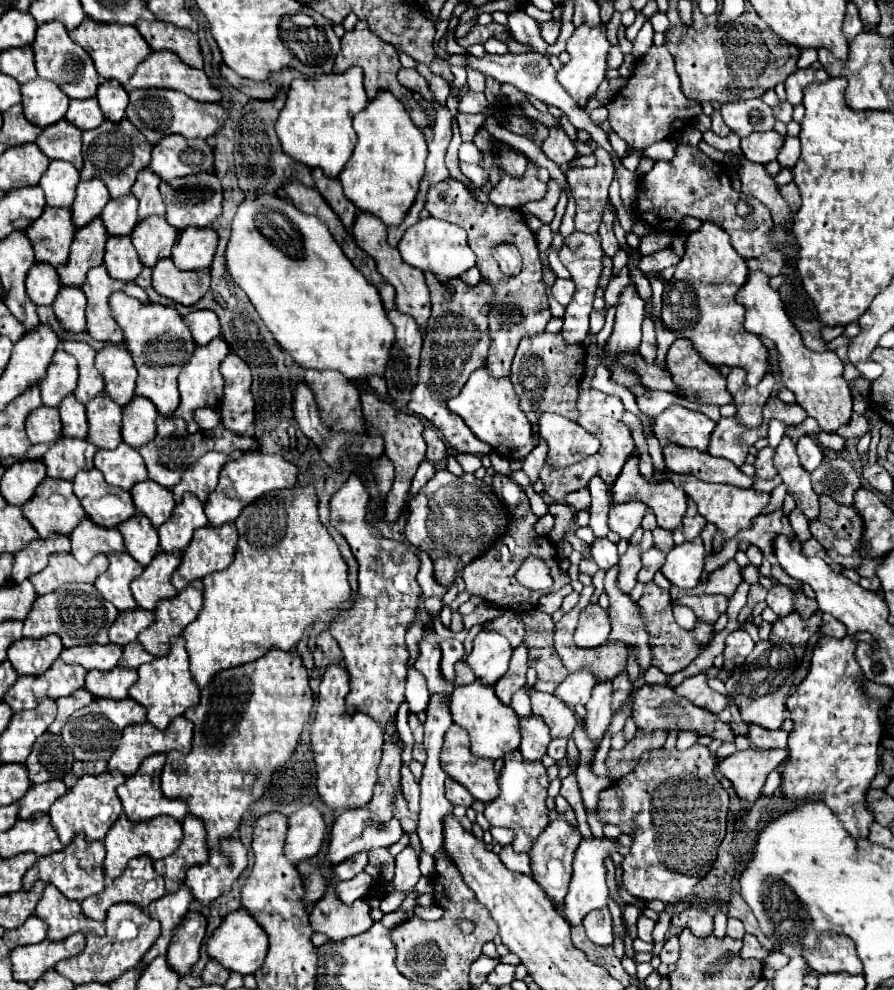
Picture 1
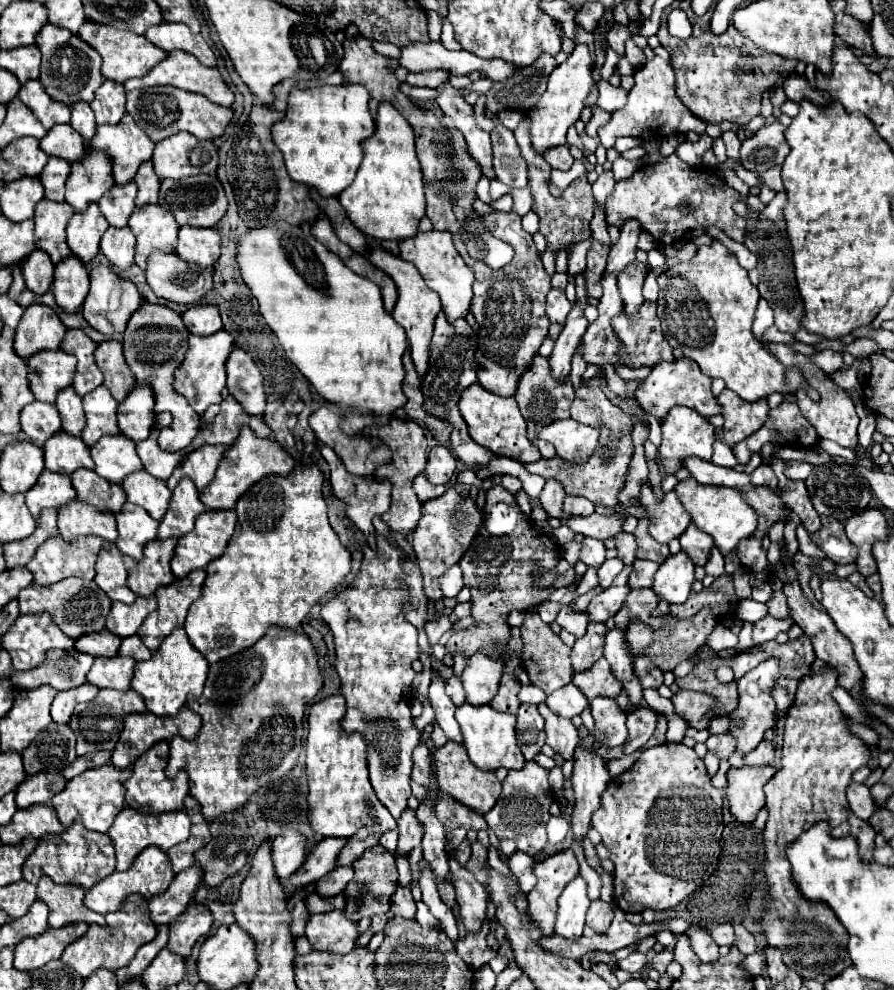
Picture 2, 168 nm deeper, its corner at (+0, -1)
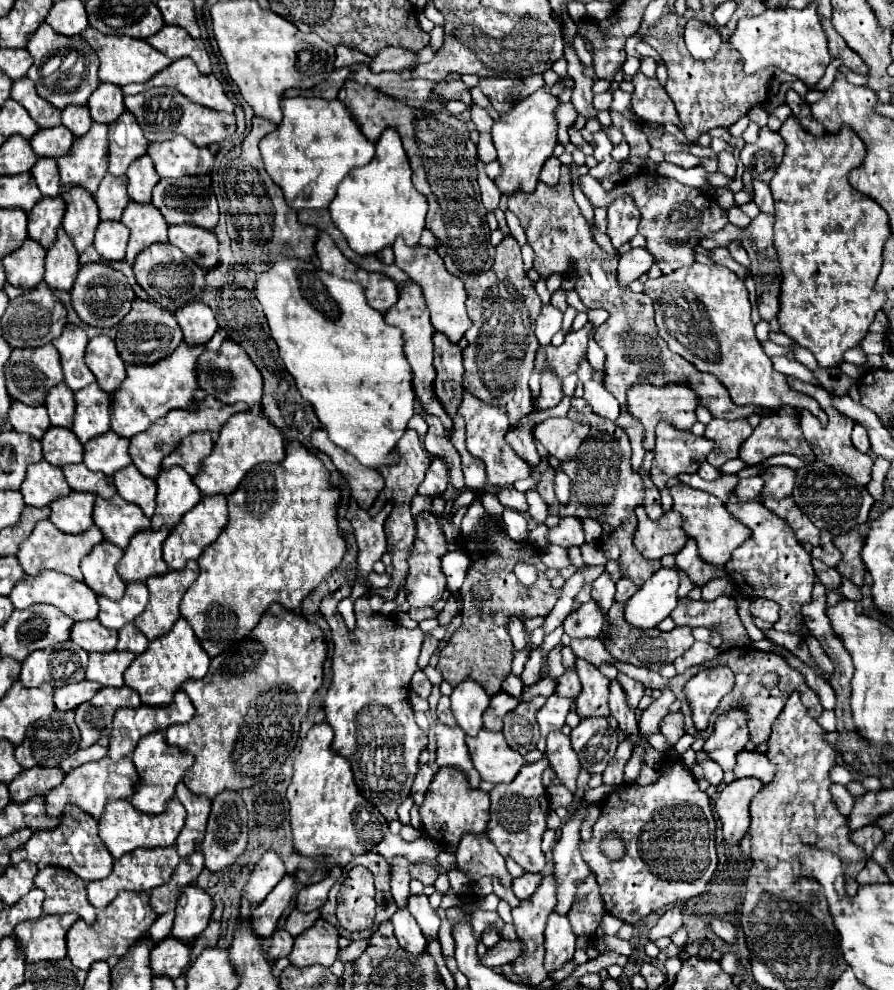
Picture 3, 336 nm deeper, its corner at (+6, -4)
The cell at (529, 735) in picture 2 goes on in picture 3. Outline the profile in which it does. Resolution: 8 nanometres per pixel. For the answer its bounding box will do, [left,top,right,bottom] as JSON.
[503,696,545,754]

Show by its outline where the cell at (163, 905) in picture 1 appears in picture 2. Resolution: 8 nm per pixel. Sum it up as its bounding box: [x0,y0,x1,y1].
[149,865,201,927]

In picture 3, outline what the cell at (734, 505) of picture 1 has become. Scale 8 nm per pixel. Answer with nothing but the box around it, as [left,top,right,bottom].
[671,484,749,566]

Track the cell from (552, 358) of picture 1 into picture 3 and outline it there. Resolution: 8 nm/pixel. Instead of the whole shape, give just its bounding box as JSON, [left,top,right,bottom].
[507,416,539,470]

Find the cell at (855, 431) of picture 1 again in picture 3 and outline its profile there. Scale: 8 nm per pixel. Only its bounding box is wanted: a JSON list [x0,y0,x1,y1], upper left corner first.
[853,424,869,452]

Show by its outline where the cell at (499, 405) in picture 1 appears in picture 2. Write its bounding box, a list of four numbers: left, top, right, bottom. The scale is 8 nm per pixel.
[459,383,541,463]

